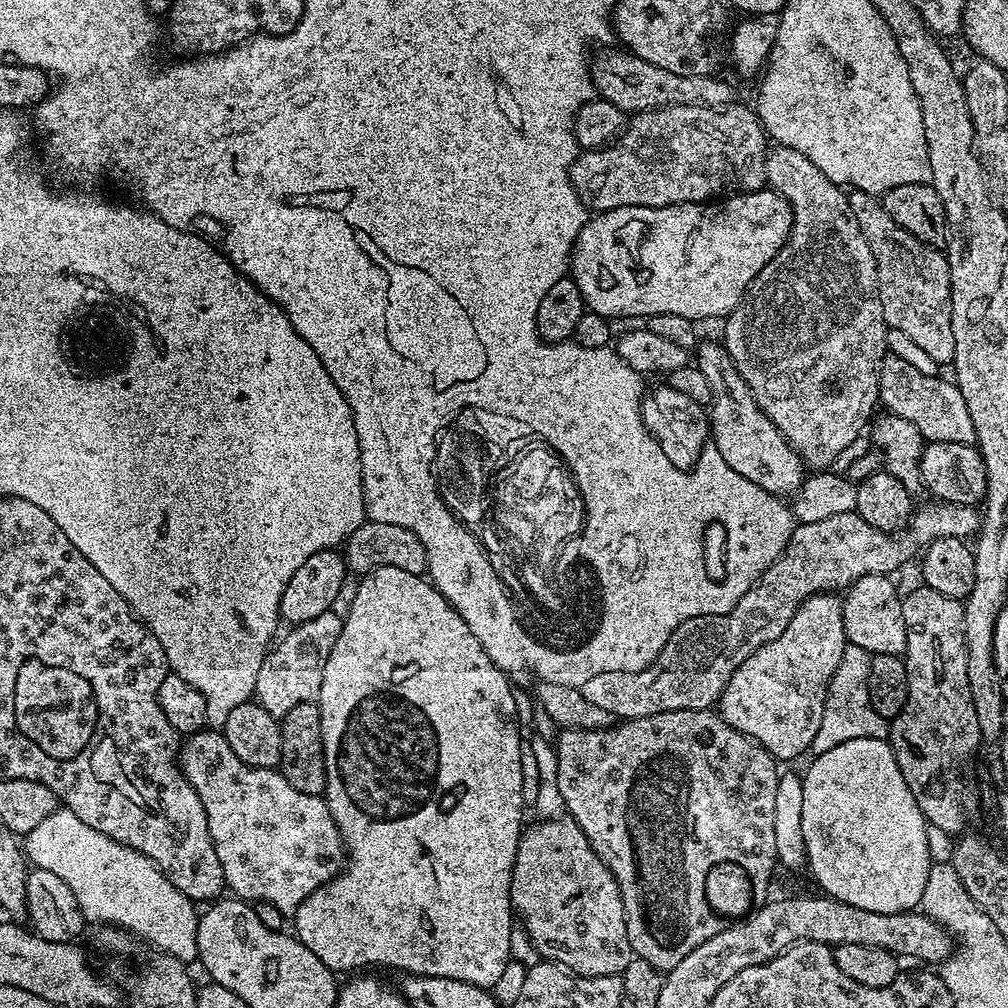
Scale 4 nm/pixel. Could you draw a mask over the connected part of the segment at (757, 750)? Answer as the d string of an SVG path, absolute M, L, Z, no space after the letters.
M687 708L654 714L637 720L613 723L610 728L598 730L563 729L555 737L554 747L558 754L558 790L562 790L564 807L571 819L586 834L594 850L608 863L608 869L616 876L620 893L624 896L624 915L628 919L628 937L632 951L639 959L650 962L655 968L667 970L678 966L690 950L702 946L714 934L726 926L729 918L743 918L753 909L761 908L770 899L768 883L772 871L778 868L776 859L776 835L774 834L774 798L778 790L780 776L751 776L744 768L777 767L775 756L769 754L758 741L746 734L736 732L720 717L719 711L707 708Z

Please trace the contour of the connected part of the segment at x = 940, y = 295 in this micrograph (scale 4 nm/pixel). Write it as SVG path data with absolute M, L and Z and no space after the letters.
M883 203L864 204L855 209L856 221L870 246L870 254L874 254L876 263L876 285L880 287L880 305L884 322L888 328L902 330L909 338L914 338L930 358L934 358L937 366L951 365L954 358L954 326L952 325L952 287L950 286L950 270L948 257L939 247L923 244L914 234L902 230L890 214L886 214Z

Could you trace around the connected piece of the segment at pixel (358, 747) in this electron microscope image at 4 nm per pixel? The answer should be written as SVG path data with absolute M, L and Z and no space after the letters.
M382 566L374 568L363 573L360 585L356 588L356 593L352 596L352 605L349 606L348 612L344 616L344 625L342 626L342 634L338 638L338 642L334 642L334 650L330 650L330 658L326 658L326 670L322 678L322 690L320 691L319 706L320 717L322 718L322 734L324 735L324 757L326 758L326 782L330 786L333 799L334 820L339 826L340 833L348 836L348 845L350 846L350 866L341 871L340 875L336 876L329 884L324 884L318 890L314 890L314 894L310 894L306 898L306 902L302 902L302 906L298 906L298 910L294 914L296 920L296 929L294 935L296 939L301 940L314 954L318 954L319 958L332 972L342 974L344 970L350 968L360 968L363 964L386 964L388 966L398 966L405 968L405 973L414 976L437 976L438 978L454 978L458 982L466 982L473 984L479 988L492 989L498 982L498 978L502 978L502 970L506 970L506 962L511 957L510 950L510 934L514 927L514 909L512 906L512 867L516 861L516 847L520 841L520 833L522 825L525 823L524 811L526 805L522 798L522 762L520 761L520 746L522 737L516 729L516 724L512 720L507 720L504 717L504 712L512 712L516 708L516 696L512 693L513 682L505 672L495 664L494 661L486 654L486 650L482 646L482 642L478 642L478 638L474 638L474 634L470 632L470 626L466 626L466 622L460 617L459 612L452 607L444 595L440 592L439 587L435 583L427 584L427 579L424 576L415 576L406 570L398 570L398 566Z

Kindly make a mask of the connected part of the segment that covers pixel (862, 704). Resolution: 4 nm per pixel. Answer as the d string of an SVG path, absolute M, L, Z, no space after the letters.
M857 644L845 645L838 669L831 676L826 702L823 706L822 723L810 749L813 755L825 753L853 738L885 739L889 735L888 722L881 718L871 703L871 692L868 688L870 664L871 655L864 648L858 647Z

